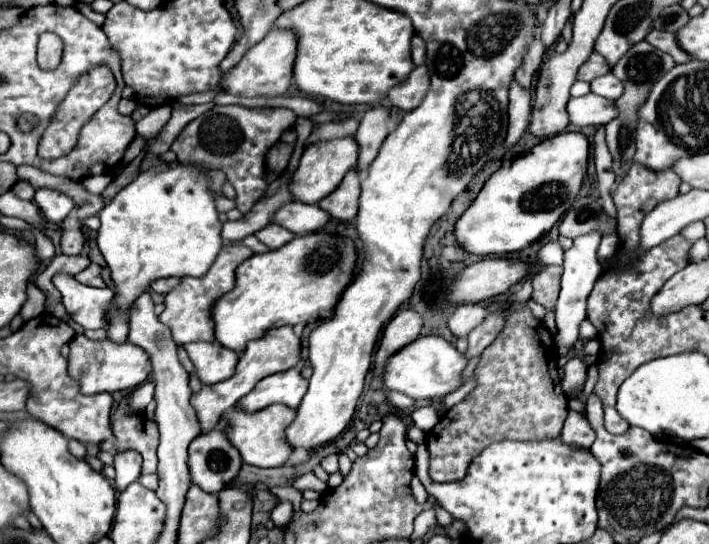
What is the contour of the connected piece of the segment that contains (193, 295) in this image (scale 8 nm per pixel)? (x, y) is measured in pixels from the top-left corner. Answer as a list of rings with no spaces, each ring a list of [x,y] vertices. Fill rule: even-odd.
[[[226,244],[218,258],[214,260],[214,264],[210,266],[210,270],[206,272],[206,276],[202,278],[192,278],[186,276],[182,278],[180,286],[176,286],[176,290],[168,292],[164,298],[164,312],[160,314],[160,322],[164,322],[170,330],[172,336],[178,344],[188,344],[188,342],[196,342],[196,340],[206,340],[206,342],[214,342],[214,322],[212,322],[212,306],[216,304],[216,300],[220,296],[224,296],[226,292],[230,292],[234,288],[234,280],[236,280],[236,268],[250,258],[254,252],[246,246],[240,244]]]

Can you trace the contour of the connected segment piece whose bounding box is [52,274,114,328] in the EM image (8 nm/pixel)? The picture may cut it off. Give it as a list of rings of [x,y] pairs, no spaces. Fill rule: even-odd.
[[[56,274],[52,282],[62,294],[62,304],[74,322],[78,322],[82,328],[106,326],[106,306],[114,296],[110,288],[84,286],[70,274]]]

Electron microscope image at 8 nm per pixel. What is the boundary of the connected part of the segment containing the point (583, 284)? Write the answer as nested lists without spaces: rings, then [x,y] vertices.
[[[592,232],[588,236],[580,236],[573,241],[570,250],[564,252],[564,274],[562,274],[562,290],[556,302],[556,344],[558,346],[574,346],[578,340],[578,326],[586,318],[586,298],[592,292],[594,282],[602,274],[600,262],[596,260],[596,248],[600,244],[600,234]]]

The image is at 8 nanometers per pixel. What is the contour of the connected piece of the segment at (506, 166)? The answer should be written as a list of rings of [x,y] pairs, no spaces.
[[[562,132],[514,160],[506,160],[456,222],[458,244],[472,254],[490,256],[524,250],[540,240],[574,204],[588,174],[588,156],[590,142],[586,134]]]

